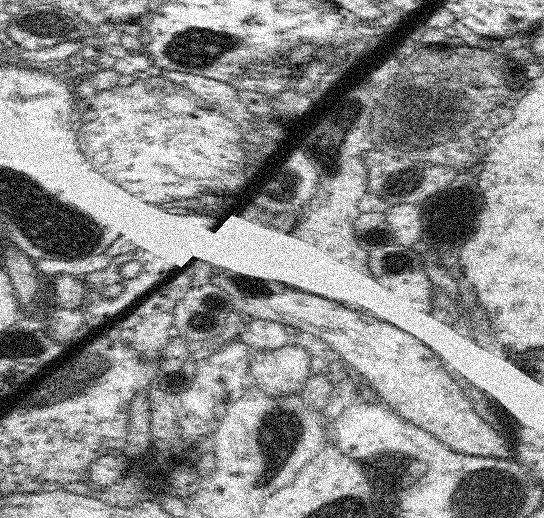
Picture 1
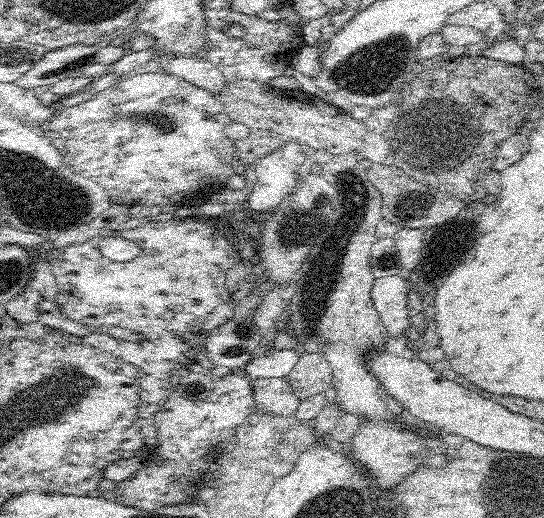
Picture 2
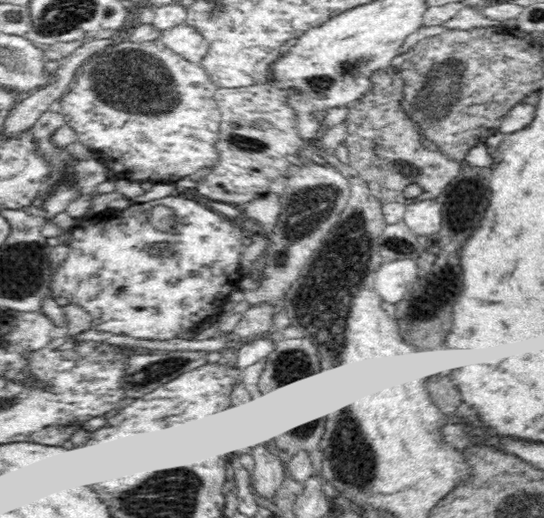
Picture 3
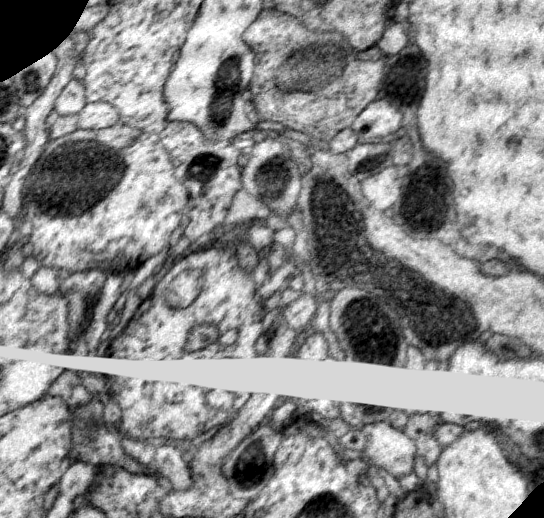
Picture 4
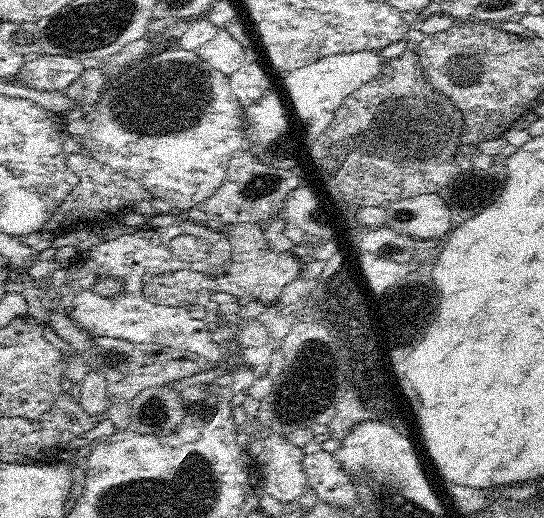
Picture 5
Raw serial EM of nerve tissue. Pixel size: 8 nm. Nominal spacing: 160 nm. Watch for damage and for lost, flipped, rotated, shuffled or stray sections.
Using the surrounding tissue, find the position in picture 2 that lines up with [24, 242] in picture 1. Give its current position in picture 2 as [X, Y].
[3, 215]

